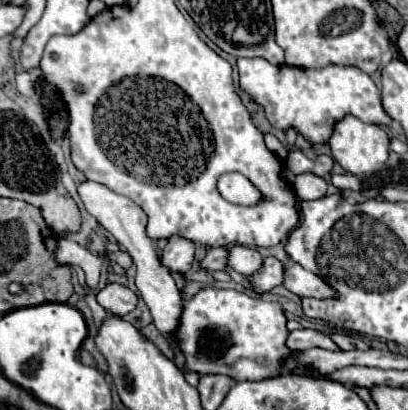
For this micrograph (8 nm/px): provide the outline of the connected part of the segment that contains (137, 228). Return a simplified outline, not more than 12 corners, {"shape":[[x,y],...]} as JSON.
{"shape":[[92,180],[78,184],[84,208],[132,256],[136,286],[152,322],[174,350],[184,300],[146,236],[146,214],[130,198]]}

